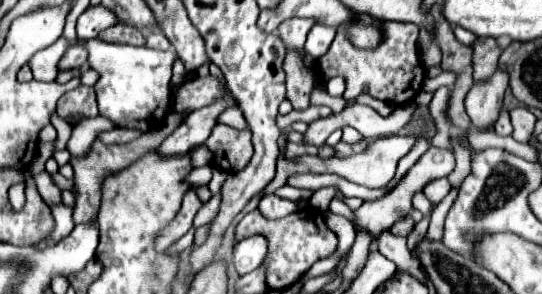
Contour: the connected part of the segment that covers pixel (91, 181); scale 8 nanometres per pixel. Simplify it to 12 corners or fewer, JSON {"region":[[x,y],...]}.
{"region":[[170,112],[160,126],[128,144],[96,138],[88,155],[71,159],[74,224],[89,224],[108,176],[156,150],[182,122]]}

